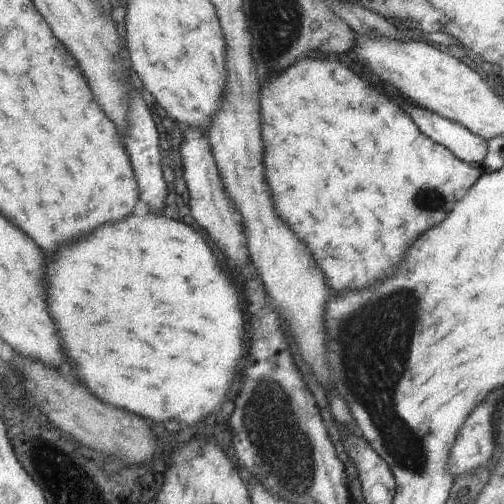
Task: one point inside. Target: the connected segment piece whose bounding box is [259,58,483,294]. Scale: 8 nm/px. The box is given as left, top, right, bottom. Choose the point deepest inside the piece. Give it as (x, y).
(357, 181)

